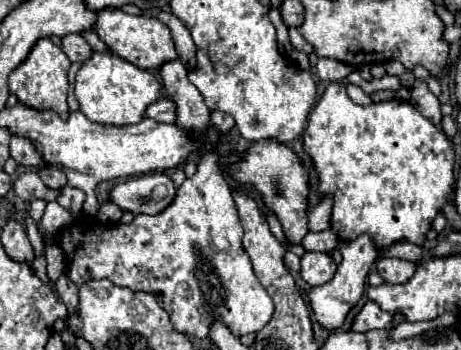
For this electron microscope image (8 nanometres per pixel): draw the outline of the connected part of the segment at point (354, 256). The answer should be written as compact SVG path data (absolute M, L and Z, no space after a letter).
M366 233L358 235L352 241L342 241L340 243L340 251L342 251L342 263L338 265L338 269L334 273L334 279L328 281L328 283L324 283L324 285L320 285L320 287L314 287L308 293L316 321L320 325L328 327L328 329L336 329L336 327L340 327L344 323L348 311L362 297L362 293L364 293L364 281L366 281L366 277L370 273L372 263L378 257L378 249L376 249L372 237L366 235Z

